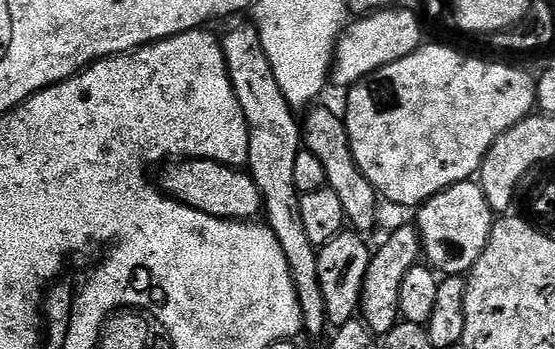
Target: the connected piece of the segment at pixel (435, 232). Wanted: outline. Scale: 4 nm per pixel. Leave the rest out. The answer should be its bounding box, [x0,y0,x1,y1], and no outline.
[415,179,495,277]

